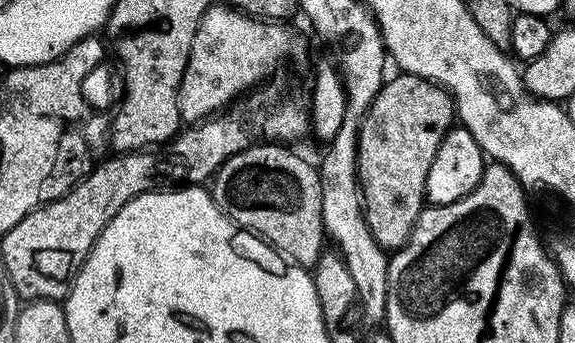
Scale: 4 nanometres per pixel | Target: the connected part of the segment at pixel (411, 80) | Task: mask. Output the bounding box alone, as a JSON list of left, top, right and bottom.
[355,72,456,251]

